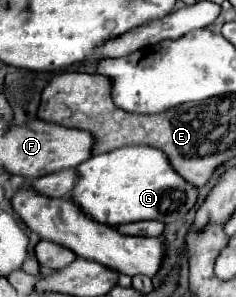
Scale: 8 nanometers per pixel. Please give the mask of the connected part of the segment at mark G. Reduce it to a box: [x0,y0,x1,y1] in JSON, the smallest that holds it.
[69,146,199,226]

